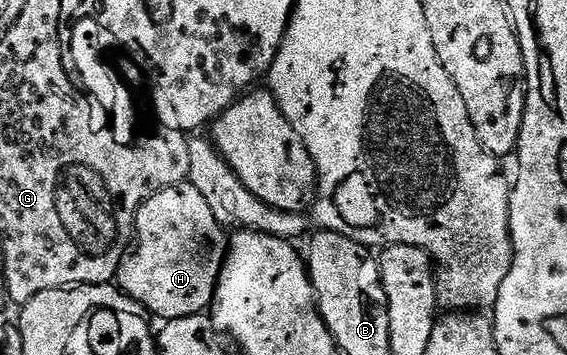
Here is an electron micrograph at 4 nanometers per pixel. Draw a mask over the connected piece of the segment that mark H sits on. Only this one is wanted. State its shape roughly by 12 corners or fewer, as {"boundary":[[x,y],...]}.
{"boundary":[[190,181],[143,200],[119,290],[163,321],[204,314],[217,224]]}

